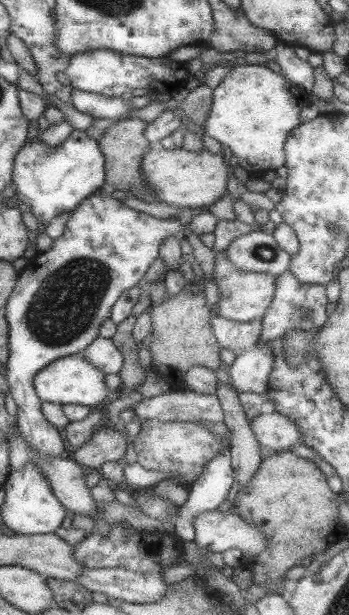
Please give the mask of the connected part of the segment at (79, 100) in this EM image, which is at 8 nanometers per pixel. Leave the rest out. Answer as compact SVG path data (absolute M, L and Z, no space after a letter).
M77 89L71 92L71 105L94 118L111 118L115 121L129 118L129 112L134 109L129 100L122 97L106 97Z

